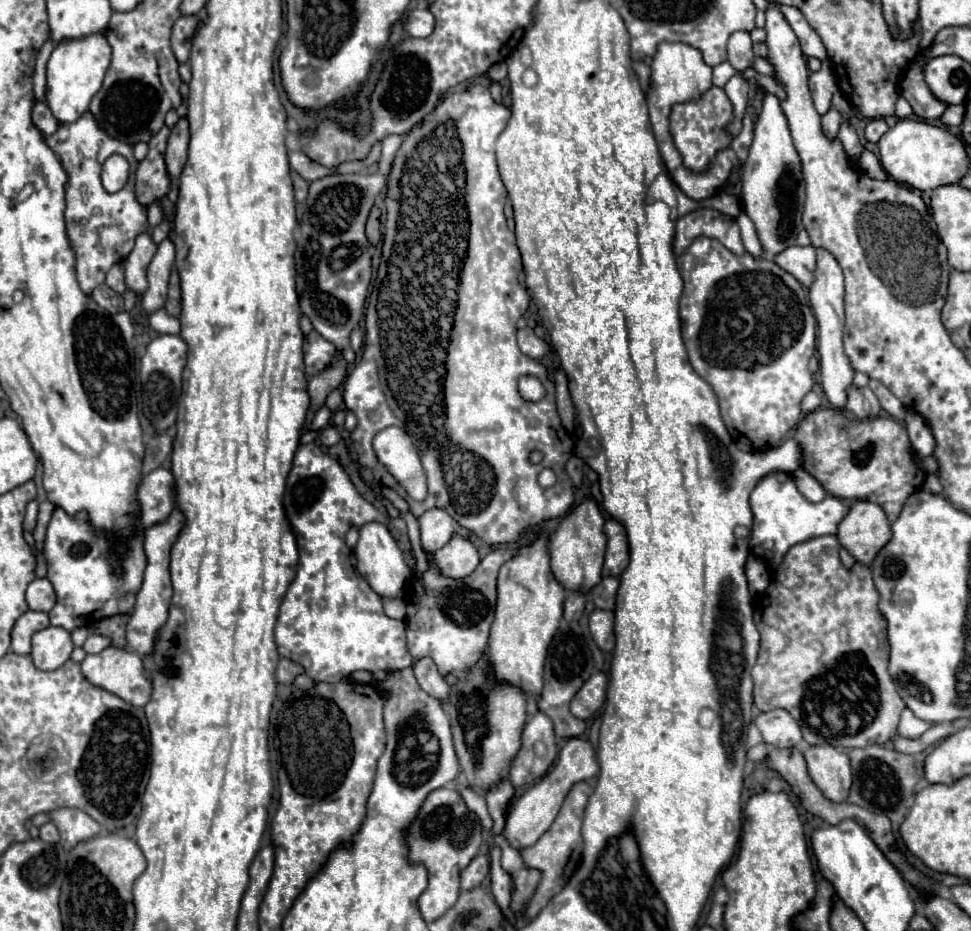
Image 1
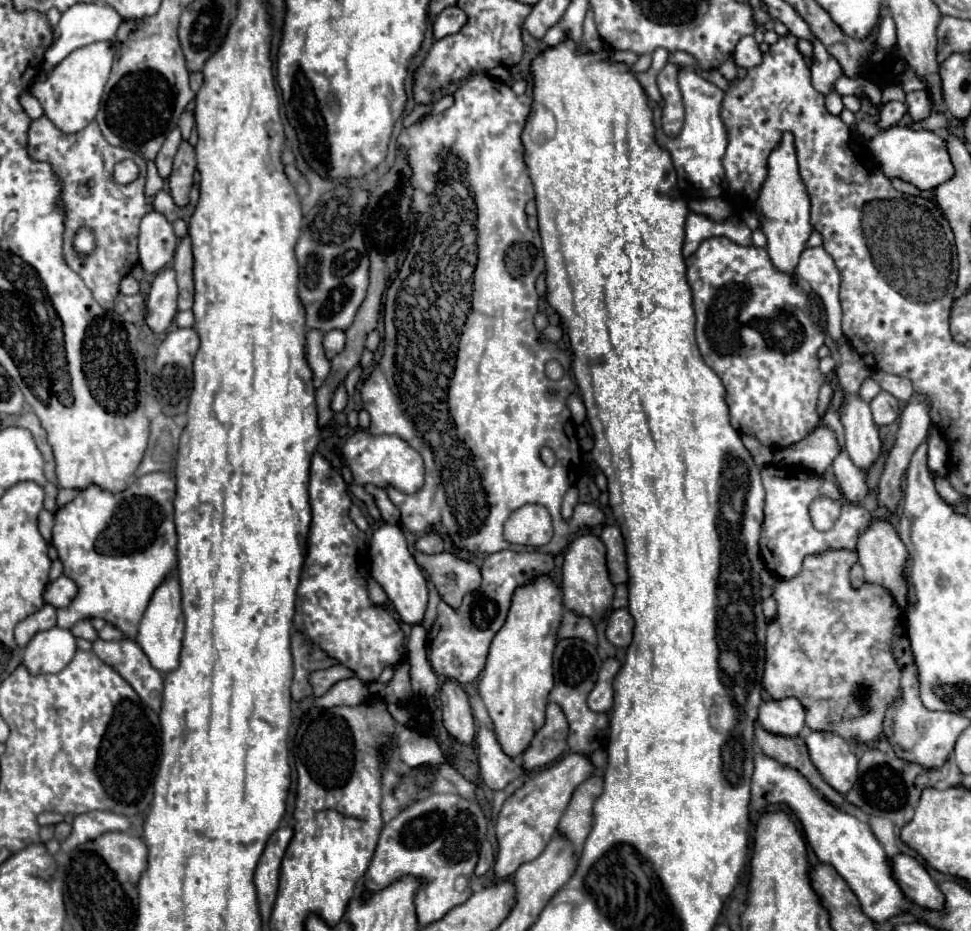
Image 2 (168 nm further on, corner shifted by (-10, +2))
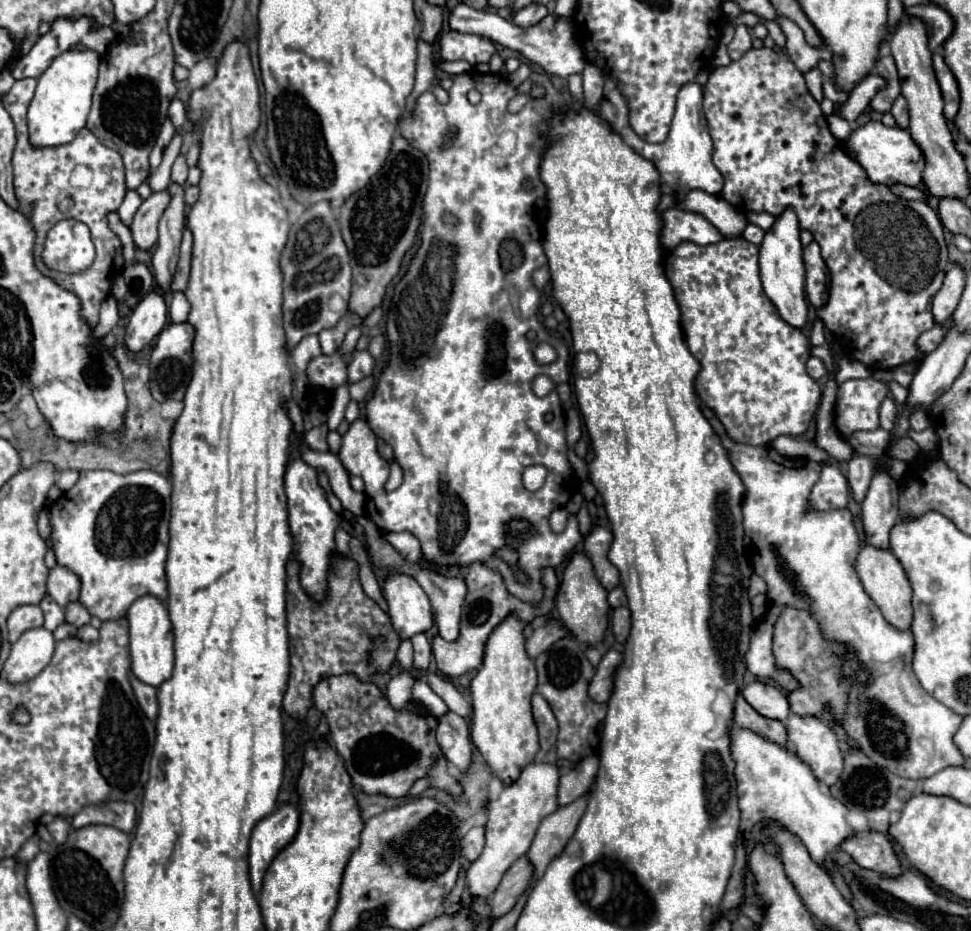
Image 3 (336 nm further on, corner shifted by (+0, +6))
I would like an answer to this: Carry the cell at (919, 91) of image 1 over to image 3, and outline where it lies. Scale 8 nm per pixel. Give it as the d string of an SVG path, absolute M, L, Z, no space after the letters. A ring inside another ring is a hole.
M898 96L896 98L896 102L894 102L894 106L892 106L892 116L894 116L894 120L896 120L896 126L898 128L908 128L908 106L906 106L906 98L904 96Z

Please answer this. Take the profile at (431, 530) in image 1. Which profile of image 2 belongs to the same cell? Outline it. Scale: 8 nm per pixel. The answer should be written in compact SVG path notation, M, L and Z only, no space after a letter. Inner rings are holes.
M432 528L432 532L424 534L418 542L416 542L416 548L424 554L440 554L444 550L444 540L438 532L438 528Z

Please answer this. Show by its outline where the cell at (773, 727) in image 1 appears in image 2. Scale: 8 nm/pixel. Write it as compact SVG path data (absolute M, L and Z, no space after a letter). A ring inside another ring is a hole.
M796 698L770 700L760 706L758 714L760 726L776 736L800 736L804 730L804 708Z

